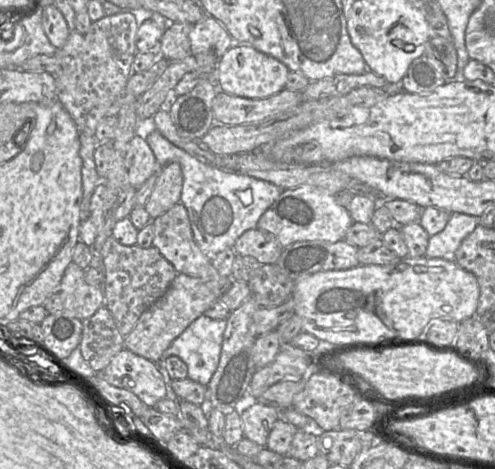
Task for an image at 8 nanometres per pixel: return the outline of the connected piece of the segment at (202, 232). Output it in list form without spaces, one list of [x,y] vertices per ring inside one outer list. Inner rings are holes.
[[[158,130],[150,133],[147,136],[146,141],[161,167],[173,162],[176,162],[181,166],[183,173],[183,187],[180,203],[182,203],[187,209],[196,244],[212,261],[219,252],[226,248],[233,248],[237,239],[245,231],[257,228],[261,216],[278,199],[284,190],[268,181],[212,166],[175,146],[163,137]]]

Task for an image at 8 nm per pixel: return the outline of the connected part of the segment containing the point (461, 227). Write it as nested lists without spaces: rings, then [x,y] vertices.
[[[451,213],[446,227],[430,236],[425,256],[455,261],[455,253],[462,241],[479,225],[479,218],[462,213]]]

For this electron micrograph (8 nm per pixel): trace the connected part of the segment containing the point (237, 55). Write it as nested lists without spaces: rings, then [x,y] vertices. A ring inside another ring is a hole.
[[[234,43],[219,59],[215,70],[215,83],[220,91],[250,99],[268,98],[281,92],[290,70],[279,60],[266,55],[251,45]]]

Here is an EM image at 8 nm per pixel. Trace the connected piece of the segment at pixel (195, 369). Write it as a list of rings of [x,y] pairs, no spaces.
[[[205,314],[194,320],[163,352],[161,360],[169,356],[179,357],[187,365],[187,378],[207,386],[220,358],[226,320],[214,320]]]

